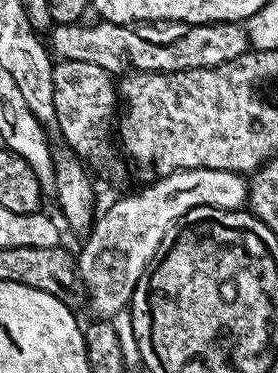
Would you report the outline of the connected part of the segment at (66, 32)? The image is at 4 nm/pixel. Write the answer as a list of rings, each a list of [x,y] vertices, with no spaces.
[[[100,20],[99,25],[76,23],[74,25],[55,25],[50,30],[49,49],[59,61],[80,61],[97,63],[112,75],[123,75],[132,69],[141,73],[176,73],[194,69],[212,69],[235,61],[248,52],[246,28],[234,21],[210,21],[207,25],[188,25],[175,37],[162,45],[150,41],[138,33],[131,25],[118,25],[112,21]]]

